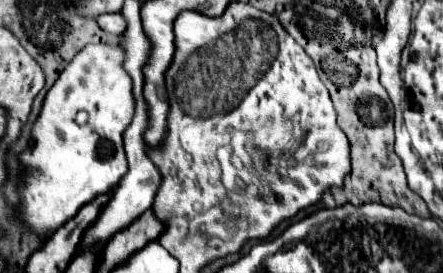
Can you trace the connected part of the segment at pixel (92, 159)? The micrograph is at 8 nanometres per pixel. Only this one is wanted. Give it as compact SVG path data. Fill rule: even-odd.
M120 40L112 44L84 46L84 50L80 50L80 54L76 54L76 58L62 70L60 78L46 94L42 112L32 130L34 146L22 154L22 162L26 164L28 172L24 176L24 186L20 188L22 202L16 206L18 220L28 224L36 234L52 234L84 204L94 200L98 194L114 188L128 172L122 134L134 116L134 94L132 78L122 68L122 60L124 50L120 46Z

